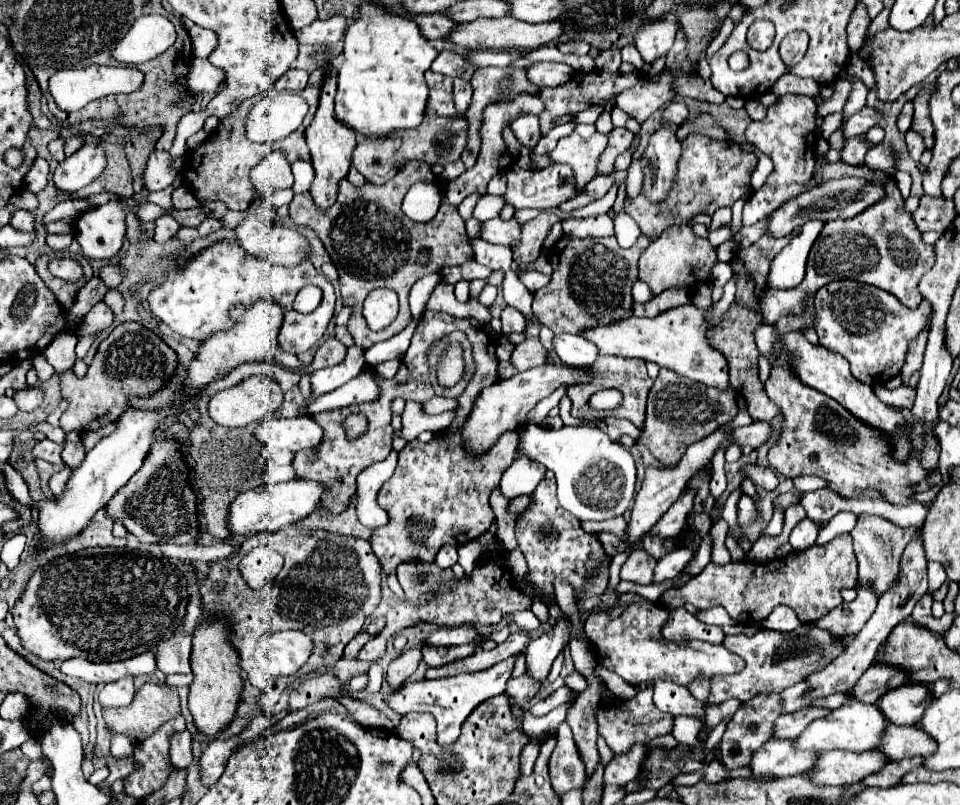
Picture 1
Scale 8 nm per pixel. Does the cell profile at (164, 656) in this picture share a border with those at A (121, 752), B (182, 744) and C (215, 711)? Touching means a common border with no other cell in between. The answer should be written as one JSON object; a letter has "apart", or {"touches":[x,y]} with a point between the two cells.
{"A":"apart","B":"apart","C":{"touches":[190,654]}}

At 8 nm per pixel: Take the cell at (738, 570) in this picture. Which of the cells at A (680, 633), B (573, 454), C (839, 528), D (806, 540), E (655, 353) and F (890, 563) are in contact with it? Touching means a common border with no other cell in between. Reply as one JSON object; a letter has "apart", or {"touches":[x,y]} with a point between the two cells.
{"A":{"touches":[675,607]},"B":"apart","C":{"touches":[831,539]},"D":{"touches":[804,550]},"E":"apart","F":{"touches":[856,557]}}

